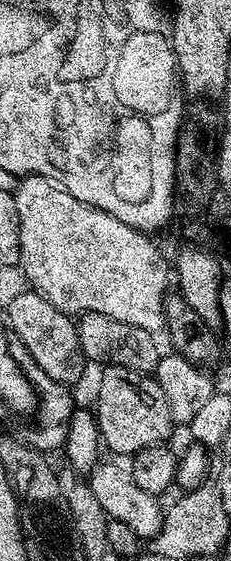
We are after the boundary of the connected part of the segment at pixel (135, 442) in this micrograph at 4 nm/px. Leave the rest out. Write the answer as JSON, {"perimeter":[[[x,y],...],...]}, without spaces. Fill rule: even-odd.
{"perimeter":[[[108,366],[104,371],[107,372],[99,379],[99,396],[93,404],[104,448],[115,455],[134,457],[139,451],[166,444],[173,424],[161,385],[151,375],[133,369]]]}

